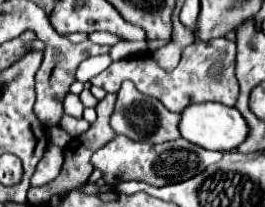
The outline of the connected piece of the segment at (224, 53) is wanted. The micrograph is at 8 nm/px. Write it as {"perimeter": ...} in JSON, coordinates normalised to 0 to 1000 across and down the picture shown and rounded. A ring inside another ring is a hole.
{"perimeter":[[[853,179],[785,198],[785,208],[740,198],[740,208],[709,217],[702,237],[687,237],[679,314],[649,353],[626,353],[619,333],[604,333],[596,304],[566,266],[536,266],[536,275],[506,266],[491,285],[430,295],[392,353],[377,353],[347,382],[347,411],[385,420],[408,449],[445,449],[453,411],[468,391],[498,391],[528,449],[589,469],[596,488],[611,488],[626,507],[634,536],[664,536],[664,546],[687,546],[694,517],[709,517],[725,498],[762,498],[762,488],[823,488],[823,498],[875,517],[898,478],[898,391],[883,372],[875,227],[883,227],[883,208]],[[815,295],[830,295],[830,314],[845,314],[845,353],[830,353],[823,391],[800,391],[800,372],[785,372],[777,304],[815,304]]]}

